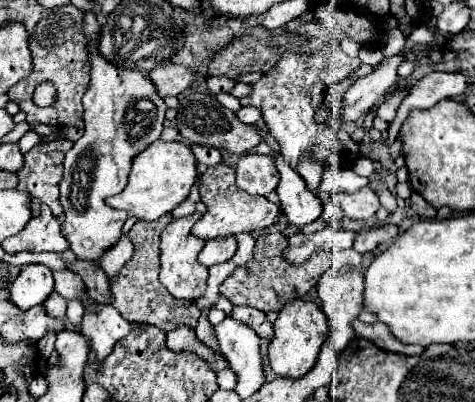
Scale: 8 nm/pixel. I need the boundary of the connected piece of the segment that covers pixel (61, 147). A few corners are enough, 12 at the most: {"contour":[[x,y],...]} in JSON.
{"contour":[[61,137],[25,153],[17,189],[33,215],[47,203],[63,217],[59,181],[71,141]]}

